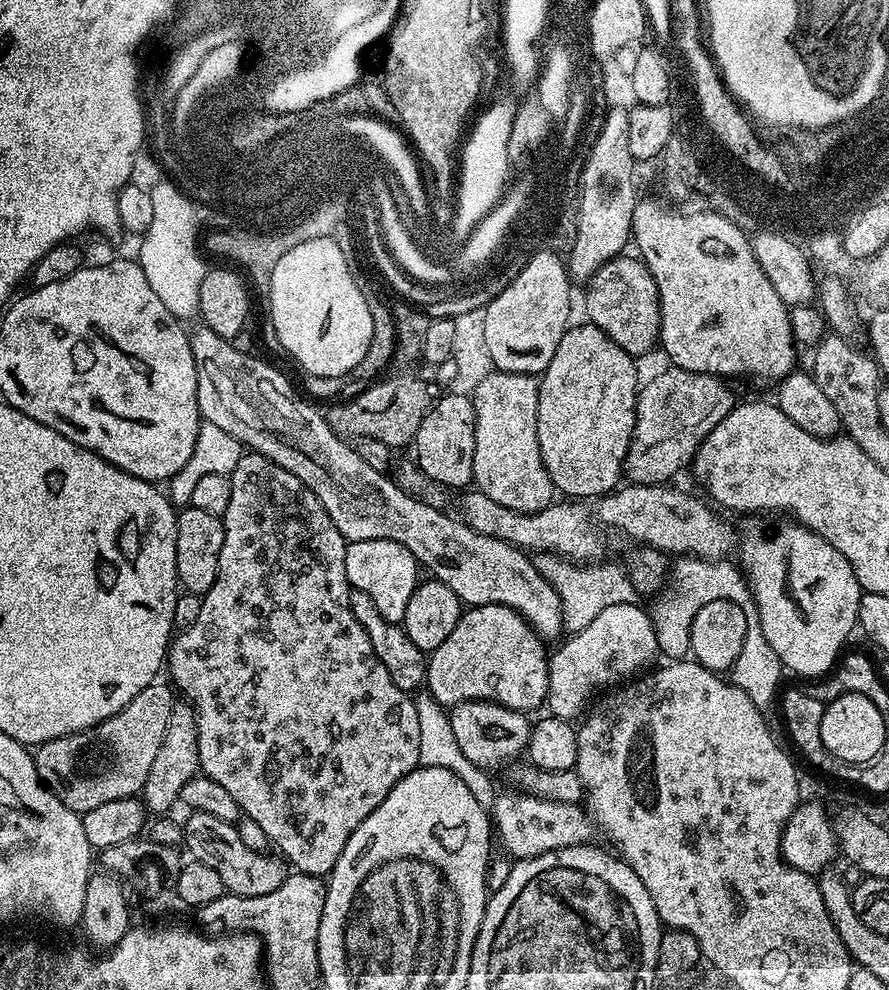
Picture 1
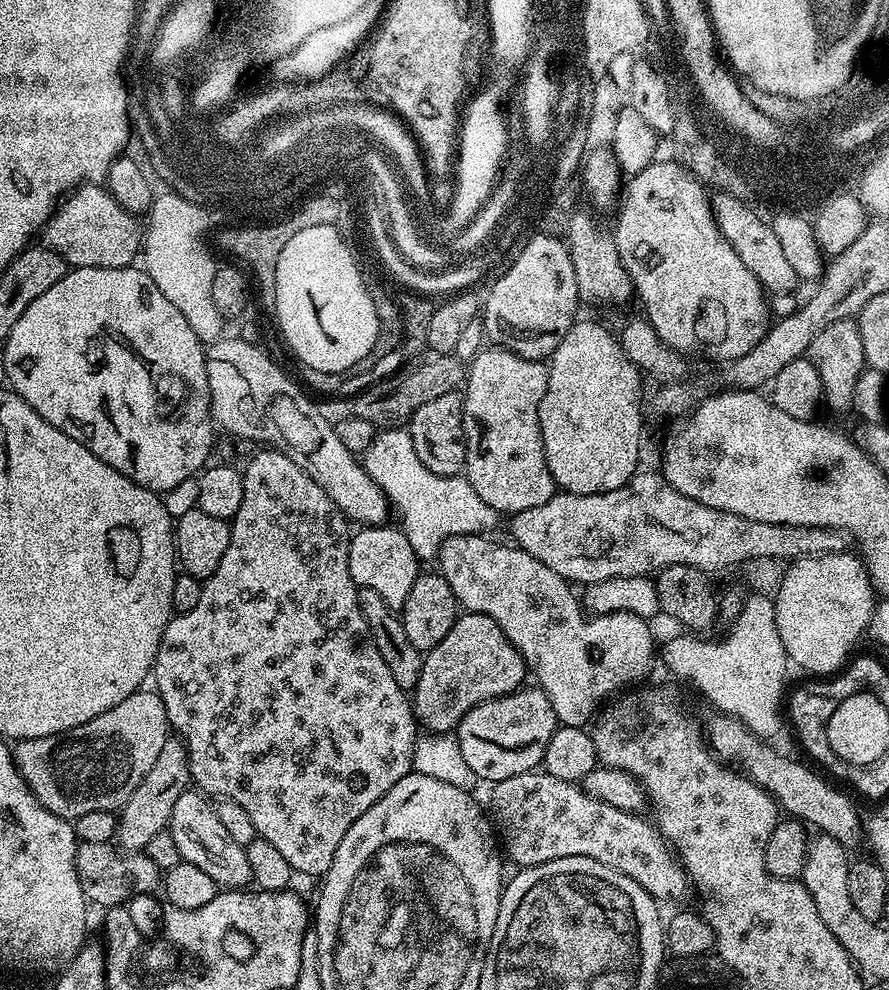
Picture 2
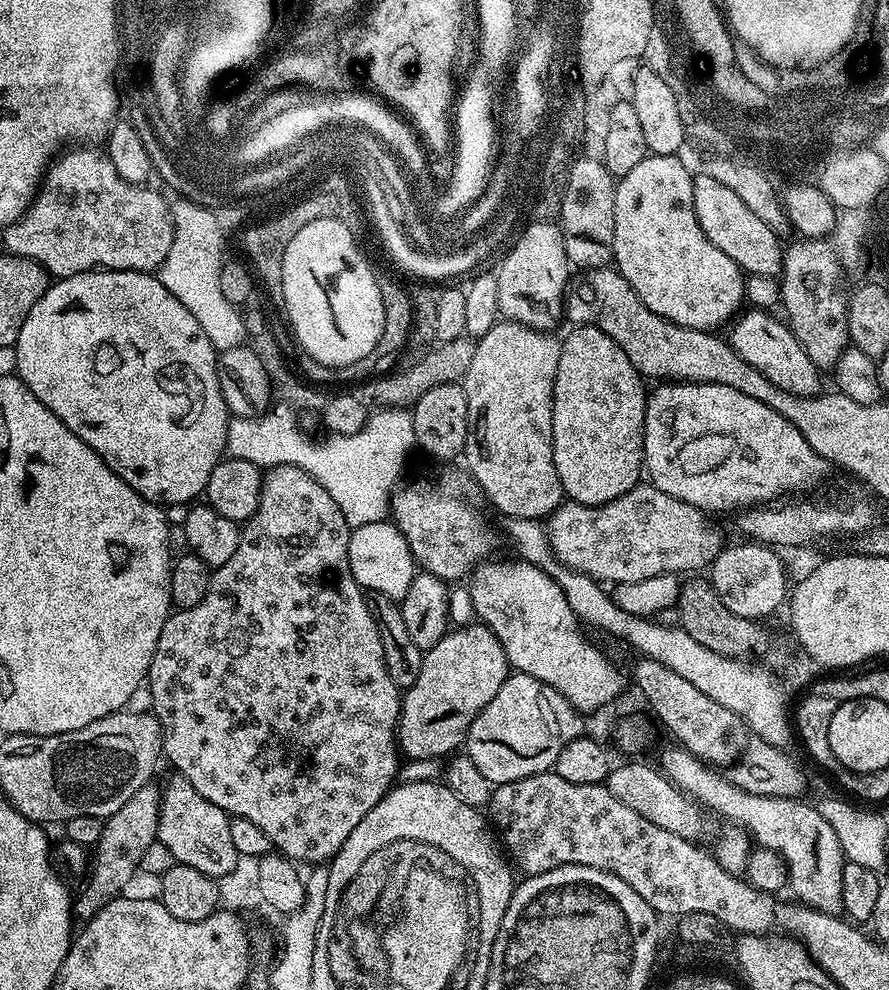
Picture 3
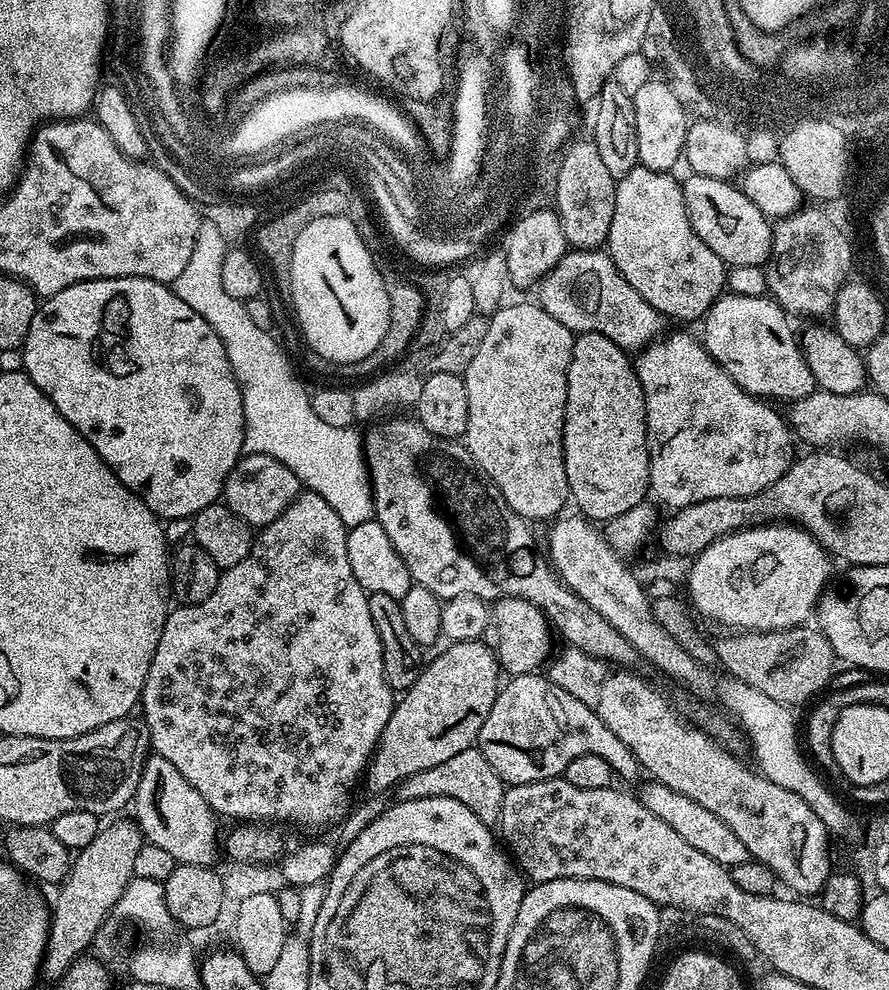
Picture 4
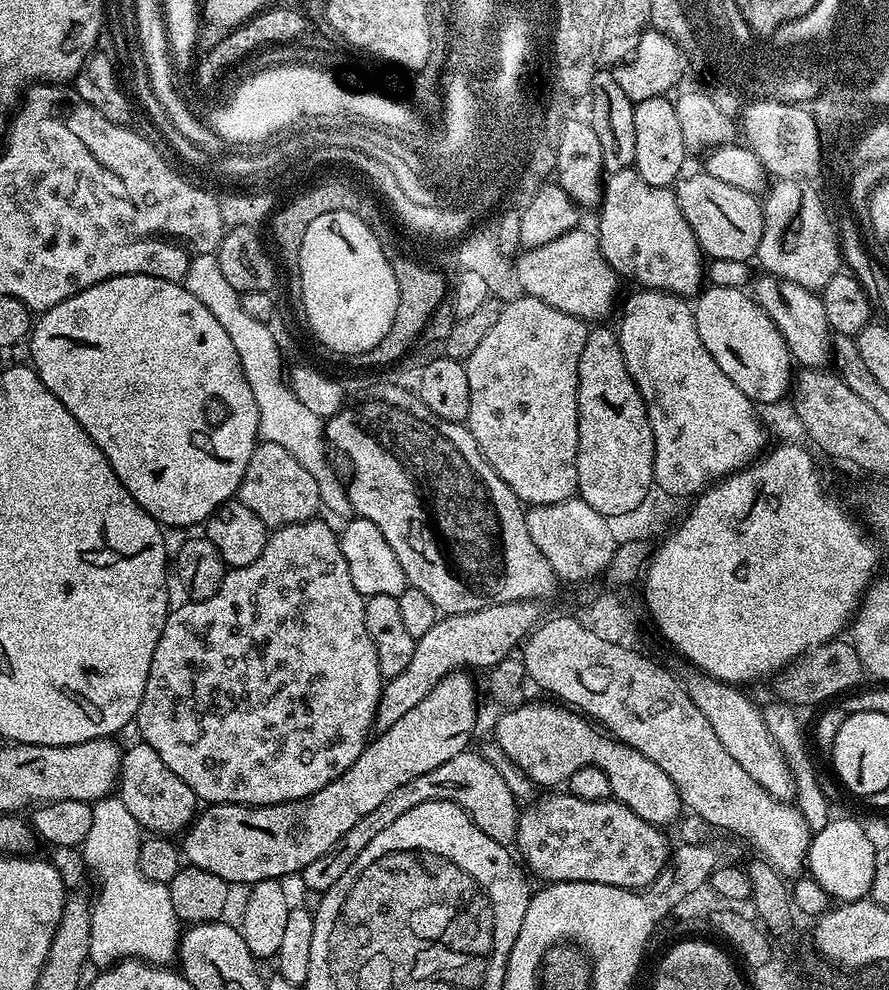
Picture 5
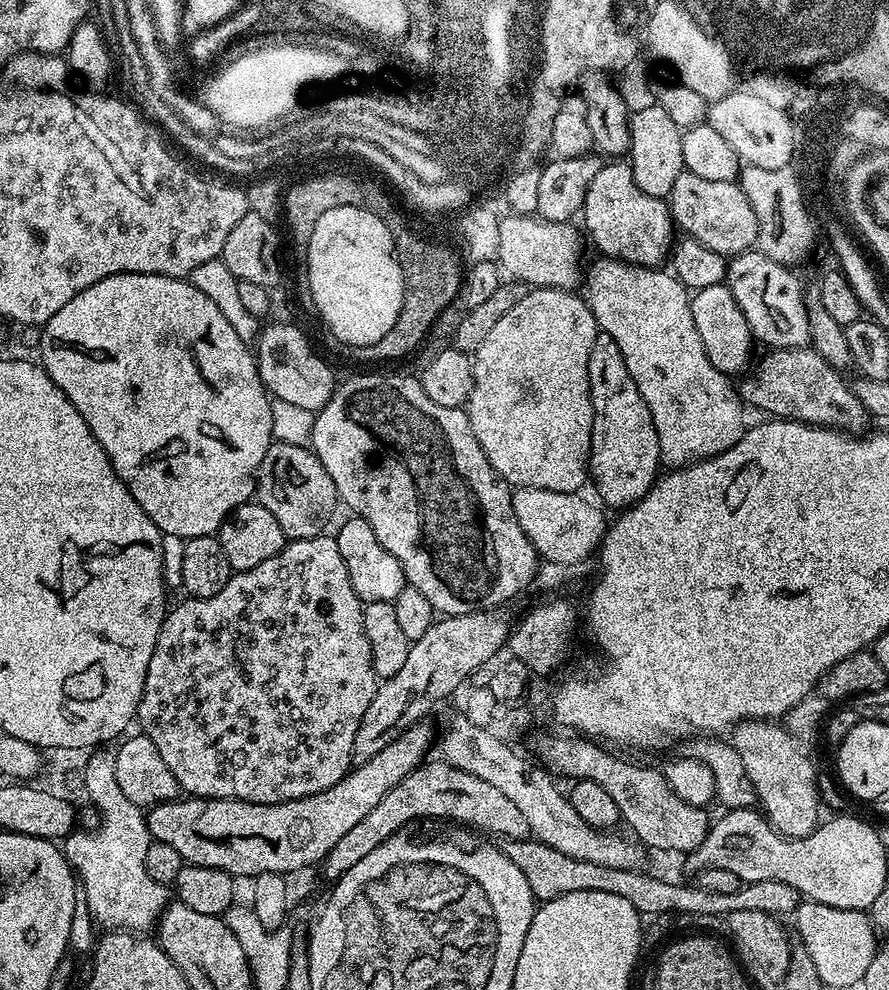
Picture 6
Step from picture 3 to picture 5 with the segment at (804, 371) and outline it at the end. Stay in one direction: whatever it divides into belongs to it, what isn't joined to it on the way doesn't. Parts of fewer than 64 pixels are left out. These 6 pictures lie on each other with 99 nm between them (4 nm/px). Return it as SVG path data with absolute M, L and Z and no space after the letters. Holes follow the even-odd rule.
M705 287L695 297L694 311L698 338L718 362L718 370L757 405L778 403L788 396L794 384L794 361L778 326L743 288Z

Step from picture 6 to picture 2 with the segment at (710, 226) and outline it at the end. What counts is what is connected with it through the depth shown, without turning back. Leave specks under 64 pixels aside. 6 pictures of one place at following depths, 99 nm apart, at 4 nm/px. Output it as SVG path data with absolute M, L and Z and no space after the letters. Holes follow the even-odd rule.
M720 190L717 196L711 197L711 201L718 230L722 230L726 242L734 246L734 254L738 254L742 262L746 262L746 270L750 270L750 274L758 278L765 293L792 292L795 289L794 286L798 284L798 279L794 270L790 268L790 264L786 262L785 253L781 249L781 243L778 242L771 223L764 221L763 224L752 213L751 203L745 202L739 195L731 196L728 190Z

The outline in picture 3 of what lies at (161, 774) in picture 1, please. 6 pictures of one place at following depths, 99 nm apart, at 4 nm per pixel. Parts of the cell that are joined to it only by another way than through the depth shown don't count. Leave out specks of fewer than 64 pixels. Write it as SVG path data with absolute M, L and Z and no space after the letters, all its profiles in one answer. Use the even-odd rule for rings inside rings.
M152 782L144 784L138 794L134 794L123 806L114 810L112 816L104 820L102 838L98 838L90 856L90 871L86 876L88 885L81 890L80 897L77 895L74 900L74 912L77 917L93 916L107 900L121 895L127 889L124 887L131 882L132 875L137 875L142 854L157 839L162 792L154 785Z

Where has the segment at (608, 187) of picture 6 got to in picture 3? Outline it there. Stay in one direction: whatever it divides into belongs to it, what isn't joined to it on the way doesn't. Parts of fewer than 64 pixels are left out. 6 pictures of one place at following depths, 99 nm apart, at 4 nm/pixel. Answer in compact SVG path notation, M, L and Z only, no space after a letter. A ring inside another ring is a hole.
M649 154L642 162L638 162L638 166L634 166L634 170L615 181L612 243L614 267L623 274L626 282L630 282L630 286L634 286L634 294L638 294L638 298L642 298L642 302L646 302L654 314L690 330L720 330L724 323L727 325L741 311L740 304L745 303L746 276L734 258L722 254L722 250L718 250L718 246L706 238L694 210L694 176L688 173L687 166L680 159L679 155Z

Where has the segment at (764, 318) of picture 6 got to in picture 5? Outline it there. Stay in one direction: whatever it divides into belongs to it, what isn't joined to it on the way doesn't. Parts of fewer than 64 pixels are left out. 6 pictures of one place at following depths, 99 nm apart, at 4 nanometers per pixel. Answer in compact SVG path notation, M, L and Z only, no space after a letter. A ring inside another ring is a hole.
M767 274L755 279L752 292L756 303L778 326L793 361L802 368L825 367L830 360L832 331L826 321L825 307L819 295L809 288L779 280Z

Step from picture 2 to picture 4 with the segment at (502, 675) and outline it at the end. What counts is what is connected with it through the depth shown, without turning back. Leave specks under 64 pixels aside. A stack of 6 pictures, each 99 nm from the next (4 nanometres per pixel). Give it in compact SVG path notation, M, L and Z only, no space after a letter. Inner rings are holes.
M483 639L458 641L449 643L433 658L423 665L420 677L393 703L390 722L386 722L386 730L382 730L376 750L366 769L366 784L372 794L387 793L401 784L411 775L422 770L430 770L432 766L449 761L454 754L461 754L476 744L478 734L482 730L482 722L486 722L486 714L490 714L490 706L494 706L494 698L502 687L502 669L496 653L491 647L484 645Z

